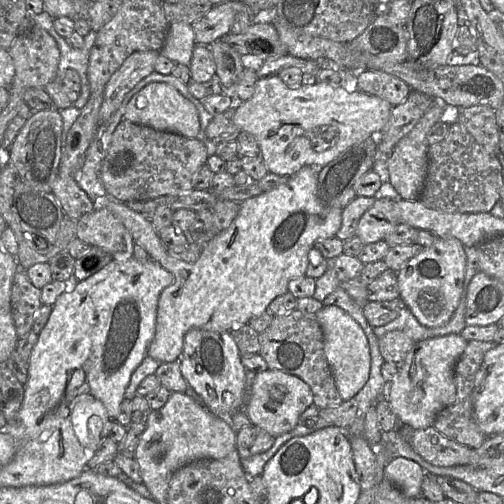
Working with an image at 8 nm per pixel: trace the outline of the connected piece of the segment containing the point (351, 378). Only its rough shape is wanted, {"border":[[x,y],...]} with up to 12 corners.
{"border":[[338,306],[316,313],[343,401],[369,379],[359,324]]}

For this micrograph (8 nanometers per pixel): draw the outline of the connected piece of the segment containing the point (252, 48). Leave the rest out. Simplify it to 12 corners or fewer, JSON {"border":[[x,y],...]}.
{"border":[[271,23],[228,33],[240,56],[266,60],[288,54]]}

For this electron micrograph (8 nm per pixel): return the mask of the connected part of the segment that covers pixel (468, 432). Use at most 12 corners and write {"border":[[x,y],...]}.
{"border":[[470,340],[456,362],[456,397],[433,426],[479,448],[488,438],[474,417],[476,376],[494,342]]}

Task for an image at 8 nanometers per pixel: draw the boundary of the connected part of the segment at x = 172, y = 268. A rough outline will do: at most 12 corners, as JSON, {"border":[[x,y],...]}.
{"border":[[318,169],[242,201],[193,263],[170,256],[148,216],[105,207],[174,277],[147,356],[176,360],[186,333],[263,314],[341,208]]}

